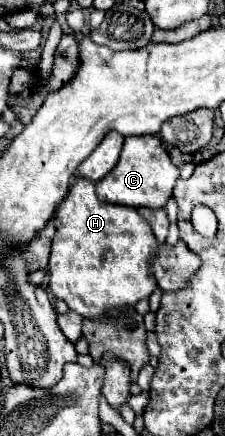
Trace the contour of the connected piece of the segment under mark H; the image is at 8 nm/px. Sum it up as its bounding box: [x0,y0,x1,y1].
[48,177,158,319]

